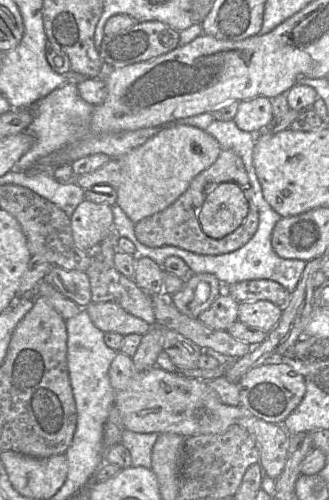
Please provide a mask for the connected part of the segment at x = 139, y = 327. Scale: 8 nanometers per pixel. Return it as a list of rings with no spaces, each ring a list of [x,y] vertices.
[[[91,301],[82,309],[88,312],[93,324],[104,333],[116,332],[123,336],[131,333],[144,335],[152,327],[113,302]]]

